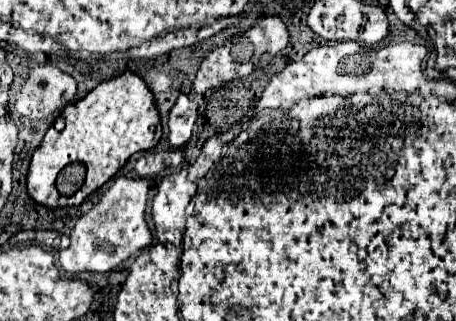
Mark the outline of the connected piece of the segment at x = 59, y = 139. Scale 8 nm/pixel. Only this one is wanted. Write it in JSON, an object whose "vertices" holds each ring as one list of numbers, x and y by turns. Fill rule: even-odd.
{"vertices":[[131,71,97,85,83,99,65,107,63,117,67,121,65,129,55,131,53,127,49,127,43,143,35,149,31,157,27,173,29,195,39,205,47,205,51,209,81,205,95,189,107,183,133,153,153,149,163,135,155,97,143,77],[75,161,81,161,87,167,87,177,83,187,75,195,63,197,55,187,55,179,67,163]]}

